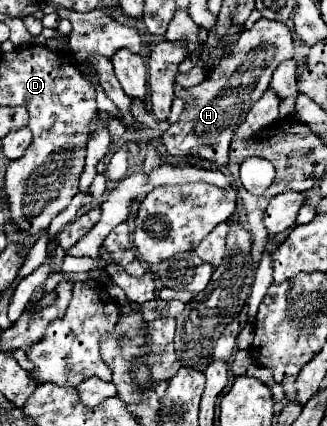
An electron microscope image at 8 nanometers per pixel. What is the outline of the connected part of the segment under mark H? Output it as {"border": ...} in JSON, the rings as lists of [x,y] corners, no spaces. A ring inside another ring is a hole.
{"border":[[[262,18],[254,28],[244,30],[236,46],[232,46],[232,54],[228,54],[228,58],[224,58],[202,84],[196,88],[174,86],[174,94],[184,100],[186,108],[180,114],[180,120],[162,134],[166,154],[180,158],[198,156],[202,160],[218,162],[220,168],[228,166],[228,148],[234,138],[232,130],[236,128],[236,122],[240,122],[240,118],[244,118],[254,102],[268,90],[274,70],[290,58],[294,58],[294,46],[286,24]]]}

